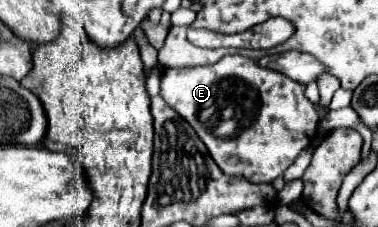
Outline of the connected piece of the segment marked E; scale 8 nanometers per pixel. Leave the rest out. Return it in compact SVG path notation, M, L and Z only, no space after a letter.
M227 55L215 65L165 69L161 77L161 97L195 129L215 163L225 173L243 175L253 183L271 183L275 177L283 175L297 155L309 147L319 127L319 115L313 103L305 97L305 85L241 55Z

